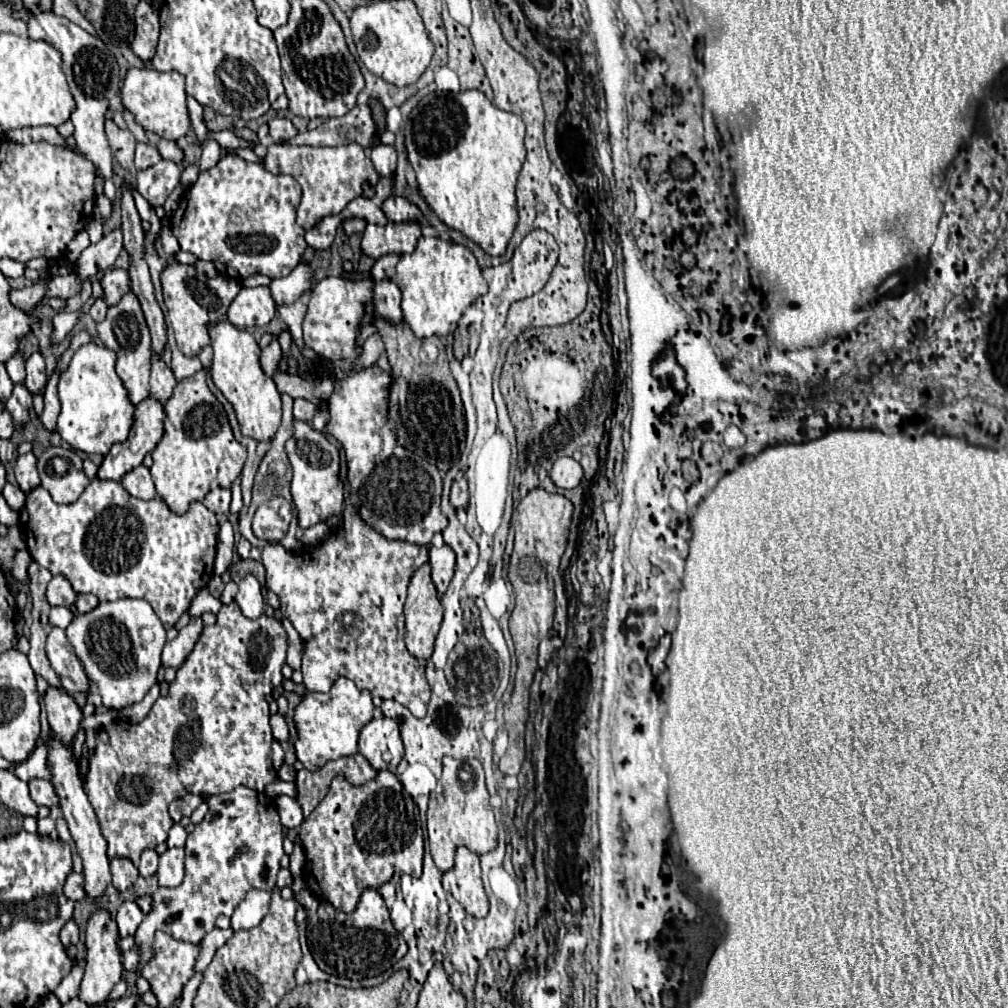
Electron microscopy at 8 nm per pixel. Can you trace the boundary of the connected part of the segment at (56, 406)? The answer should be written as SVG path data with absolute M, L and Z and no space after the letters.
M54 373L54 377L48 381L46 389L44 389L44 411L40 415L42 425L52 431L56 429L56 419L60 413L60 399L58 396L58 375Z

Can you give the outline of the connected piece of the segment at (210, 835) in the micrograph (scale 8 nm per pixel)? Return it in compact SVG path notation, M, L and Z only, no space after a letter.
M238 787L232 793L222 793L222 795L210 797L208 805L210 805L210 809L208 809L206 817L194 827L194 831L188 835L188 841L186 841L186 857L190 857L190 861L186 865L184 883L180 883L178 887L160 887L152 895L152 911L146 913L142 925L134 933L134 943L140 947L138 973L154 957L152 943L154 943L156 931L164 931L178 941L200 943L202 937L214 929L216 917L218 915L230 917L232 911L240 905L240 901L246 897L248 891L252 891L252 889L272 891L276 885L276 875L280 871L280 859L284 855L282 823L278 817L276 803L254 789Z

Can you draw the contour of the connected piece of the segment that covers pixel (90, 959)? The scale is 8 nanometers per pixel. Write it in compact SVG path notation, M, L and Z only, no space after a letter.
M98 911L90 917L88 929L86 929L86 949L88 949L86 971L78 993L80 1001L88 1005L106 1005L112 987L120 981L120 975L122 975L122 957L118 951L118 939L120 939L118 927L108 911Z

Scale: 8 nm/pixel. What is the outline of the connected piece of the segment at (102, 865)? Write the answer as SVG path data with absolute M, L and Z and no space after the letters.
M50 735L50 739L46 741L48 747L48 769L50 769L50 783L54 785L54 791L60 799L60 809L62 809L62 817L68 823L68 831L76 843L78 855L82 857L84 863L84 891L86 897L96 899L102 897L106 887L110 885L110 859L106 855L106 839L102 837L102 831L98 827L98 819L94 815L94 809L90 807L90 801L82 789L82 779L78 775L78 765L74 761L74 749L68 743L62 743L60 739L56 739L54 735Z

